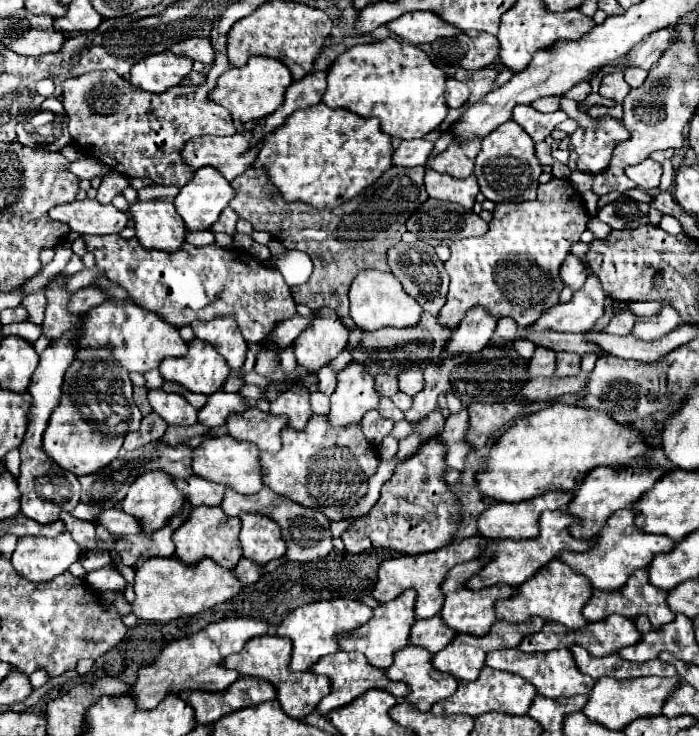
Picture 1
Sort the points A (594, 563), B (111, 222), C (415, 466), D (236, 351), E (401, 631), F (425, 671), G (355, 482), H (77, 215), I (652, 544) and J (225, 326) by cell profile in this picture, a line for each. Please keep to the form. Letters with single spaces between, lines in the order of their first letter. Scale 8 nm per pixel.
A I
B H
C
D J
E
F
G

